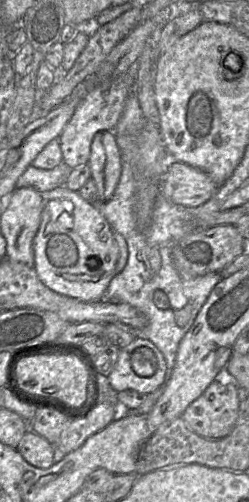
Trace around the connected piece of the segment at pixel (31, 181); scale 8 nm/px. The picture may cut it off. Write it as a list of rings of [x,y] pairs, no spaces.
[[[65,163],[52,170],[39,169],[29,166],[18,178],[16,188],[30,187],[41,193],[65,186],[72,168]]]

